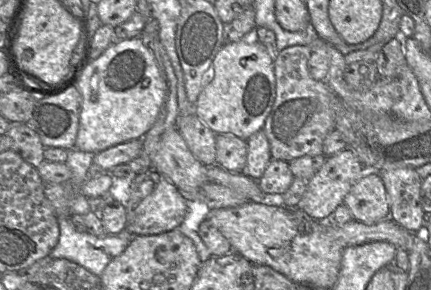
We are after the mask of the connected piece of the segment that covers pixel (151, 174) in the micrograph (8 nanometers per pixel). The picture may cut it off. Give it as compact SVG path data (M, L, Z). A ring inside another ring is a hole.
M154 168L134 173L126 202L126 230L134 235L153 235L178 228L187 212L187 201L177 187Z

